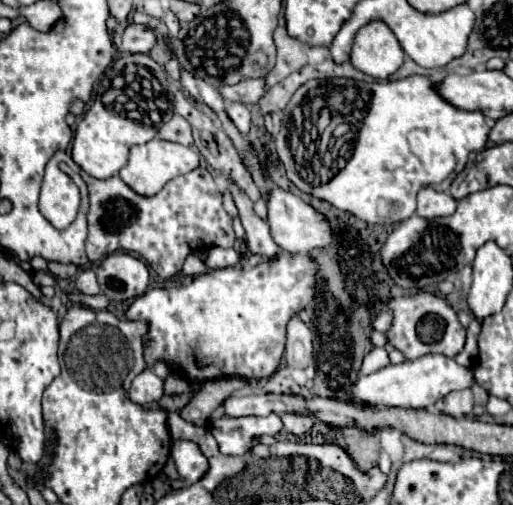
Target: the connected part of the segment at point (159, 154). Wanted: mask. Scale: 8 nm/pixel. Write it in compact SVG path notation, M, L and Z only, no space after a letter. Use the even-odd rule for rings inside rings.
M152 139L144 145L132 145L130 159L124 169L120 169L122 181L140 195L156 195L170 179L184 175L200 165L200 153L194 147L184 147L180 143Z

